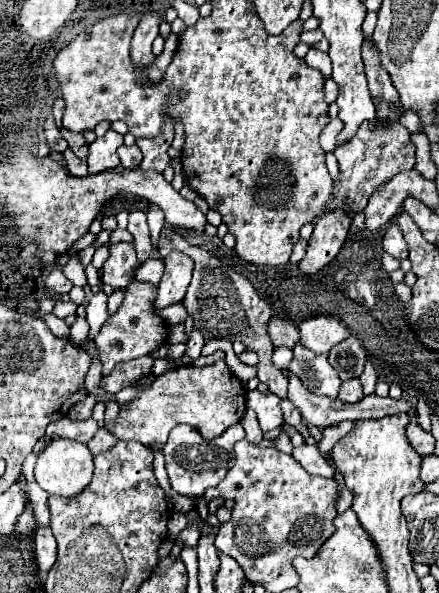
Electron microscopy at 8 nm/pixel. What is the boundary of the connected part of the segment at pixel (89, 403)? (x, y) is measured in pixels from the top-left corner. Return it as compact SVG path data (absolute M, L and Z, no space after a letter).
M89 396L89 398L85 398L81 404L75 404L75 406L69 410L67 416L69 416L71 420L87 420L87 418L91 418L93 406L95 406L95 400Z

